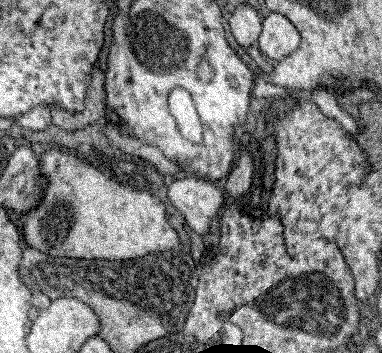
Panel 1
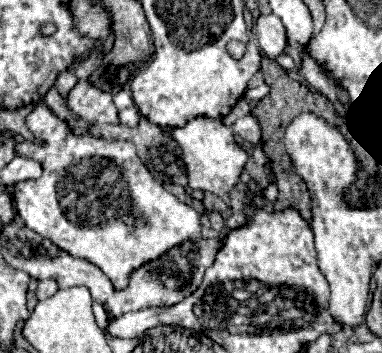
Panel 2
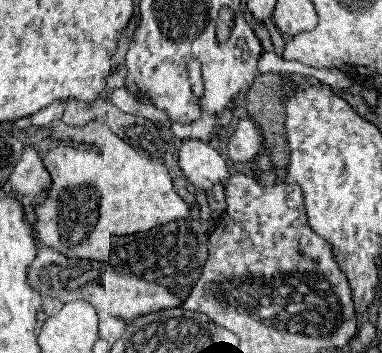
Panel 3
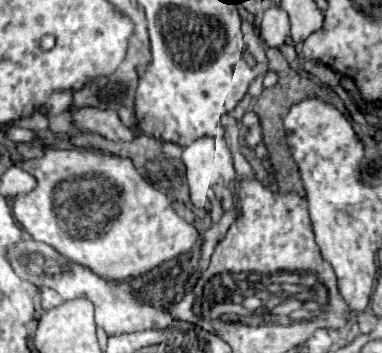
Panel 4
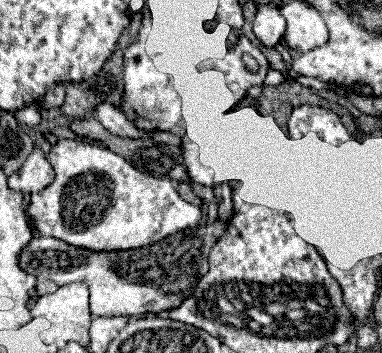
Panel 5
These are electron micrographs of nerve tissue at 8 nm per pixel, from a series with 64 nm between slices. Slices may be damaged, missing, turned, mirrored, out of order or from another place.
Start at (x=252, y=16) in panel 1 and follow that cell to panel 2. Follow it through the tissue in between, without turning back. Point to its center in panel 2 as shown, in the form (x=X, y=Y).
(x=270, y=31)

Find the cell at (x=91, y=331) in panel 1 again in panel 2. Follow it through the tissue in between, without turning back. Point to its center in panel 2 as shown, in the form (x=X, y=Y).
(x=63, y=328)

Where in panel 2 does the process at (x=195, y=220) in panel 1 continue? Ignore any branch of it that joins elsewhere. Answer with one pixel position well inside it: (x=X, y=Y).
(x=215, y=162)

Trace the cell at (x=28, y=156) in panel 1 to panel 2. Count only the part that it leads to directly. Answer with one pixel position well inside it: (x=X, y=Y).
(x=19, y=168)

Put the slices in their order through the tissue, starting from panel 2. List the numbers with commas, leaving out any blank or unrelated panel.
2, 4, 5, 3, 1

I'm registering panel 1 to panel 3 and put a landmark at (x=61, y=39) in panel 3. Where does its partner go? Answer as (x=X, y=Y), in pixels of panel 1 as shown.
(x=28, y=40)

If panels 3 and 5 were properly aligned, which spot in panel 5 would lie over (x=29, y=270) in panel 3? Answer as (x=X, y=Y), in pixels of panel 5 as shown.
(x=30, y=255)

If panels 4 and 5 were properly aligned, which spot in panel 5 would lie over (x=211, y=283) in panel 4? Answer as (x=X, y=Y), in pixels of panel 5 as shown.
(x=213, y=287)

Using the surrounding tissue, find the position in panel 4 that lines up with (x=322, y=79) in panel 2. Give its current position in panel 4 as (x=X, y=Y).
(x=324, y=70)

